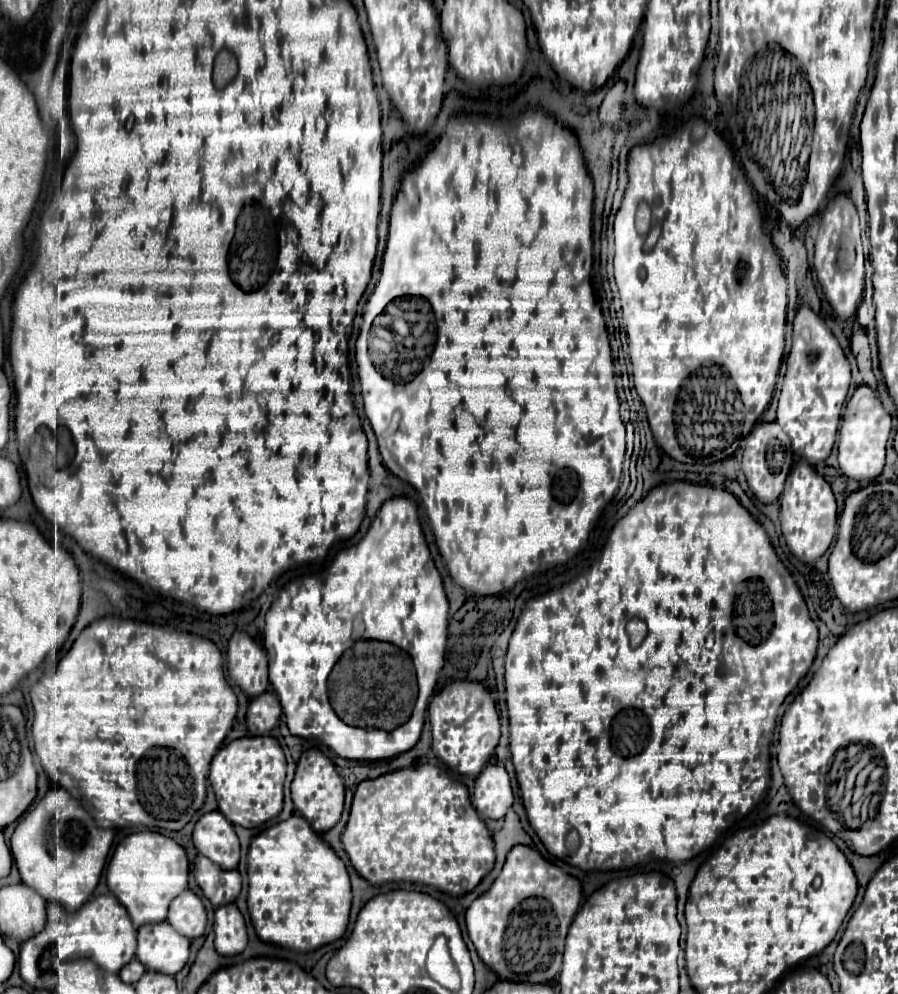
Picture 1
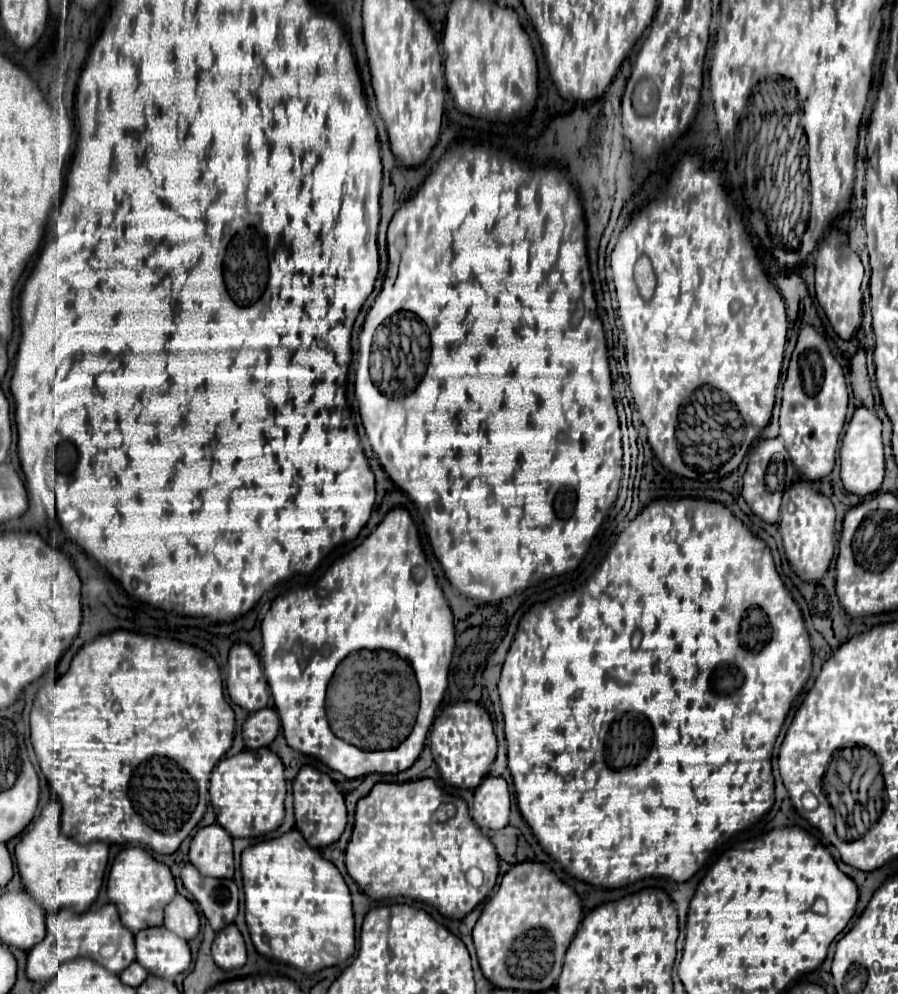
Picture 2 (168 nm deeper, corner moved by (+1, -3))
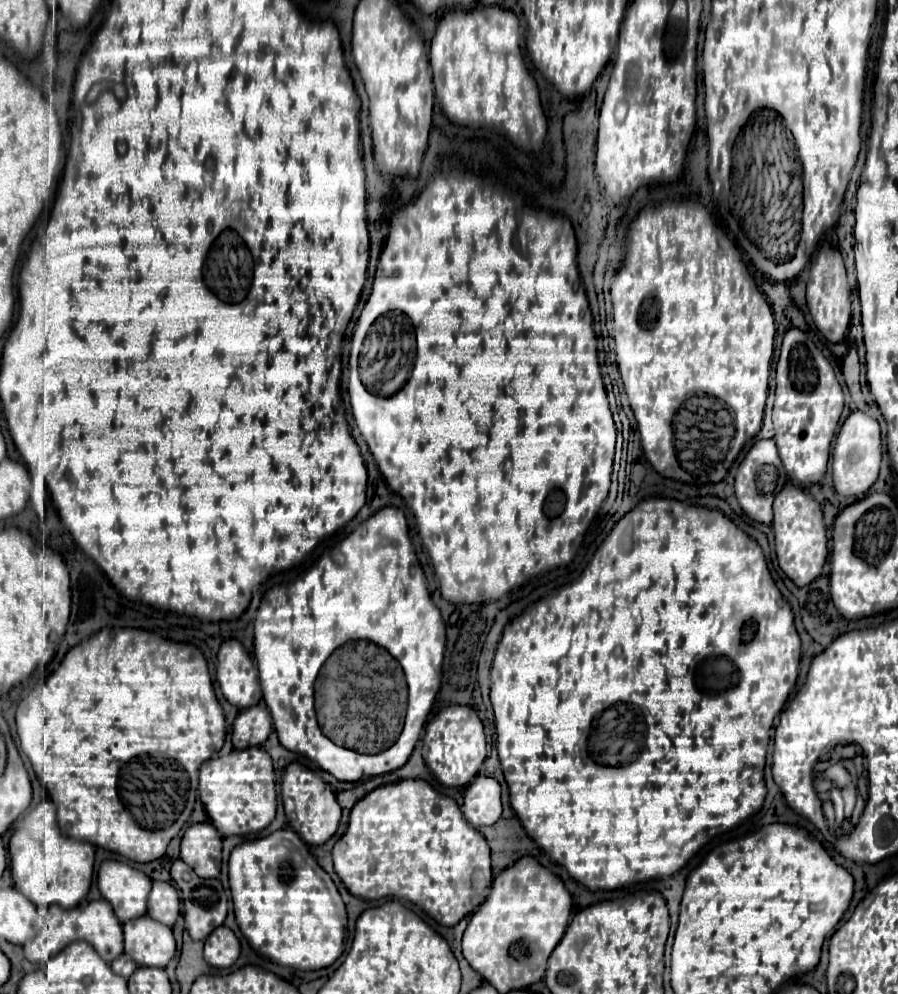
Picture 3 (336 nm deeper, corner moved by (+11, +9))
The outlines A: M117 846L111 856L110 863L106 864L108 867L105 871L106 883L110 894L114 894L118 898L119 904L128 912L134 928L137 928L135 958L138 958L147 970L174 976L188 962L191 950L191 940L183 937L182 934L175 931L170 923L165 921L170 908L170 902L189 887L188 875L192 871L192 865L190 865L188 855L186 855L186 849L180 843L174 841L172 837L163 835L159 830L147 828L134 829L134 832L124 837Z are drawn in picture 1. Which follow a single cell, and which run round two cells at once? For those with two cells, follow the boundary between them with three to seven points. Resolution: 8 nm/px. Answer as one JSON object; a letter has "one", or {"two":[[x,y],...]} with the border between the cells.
{"A":{"two":[[164,921],[149,922],[137,928]]}}

